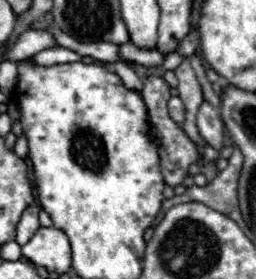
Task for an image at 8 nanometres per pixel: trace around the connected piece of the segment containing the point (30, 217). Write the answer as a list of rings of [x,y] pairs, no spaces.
[[[30,204],[30,206],[24,210],[24,214],[22,214],[22,218],[20,218],[18,226],[16,226],[16,242],[18,242],[20,246],[26,244],[26,242],[34,236],[34,232],[40,228],[38,212],[40,212],[40,206],[38,206],[38,204]]]

